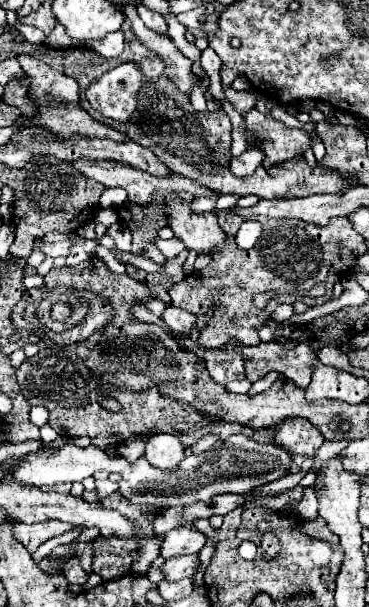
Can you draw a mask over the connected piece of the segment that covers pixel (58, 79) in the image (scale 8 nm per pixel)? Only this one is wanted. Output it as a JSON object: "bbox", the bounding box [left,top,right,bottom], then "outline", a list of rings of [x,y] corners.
{"bbox":[16,54,128,142],"outline":[[[20,54],[16,56],[24,72],[32,78],[32,88],[28,88],[28,96],[32,96],[32,102],[36,102],[36,112],[32,116],[20,116],[16,120],[16,128],[48,128],[56,136],[56,140],[68,140],[68,136],[84,136],[88,140],[100,138],[100,140],[112,140],[112,142],[128,142],[128,138],[100,122],[96,122],[84,108],[80,108],[80,96],[78,96],[78,84],[74,78],[60,74],[58,70],[50,68],[42,60],[30,56],[30,54]]]}

